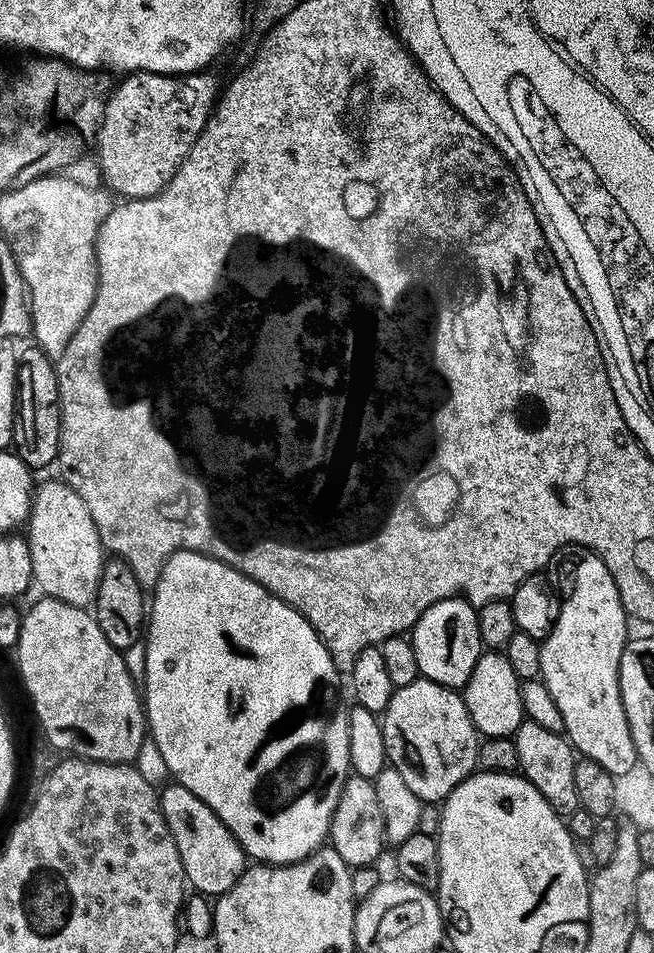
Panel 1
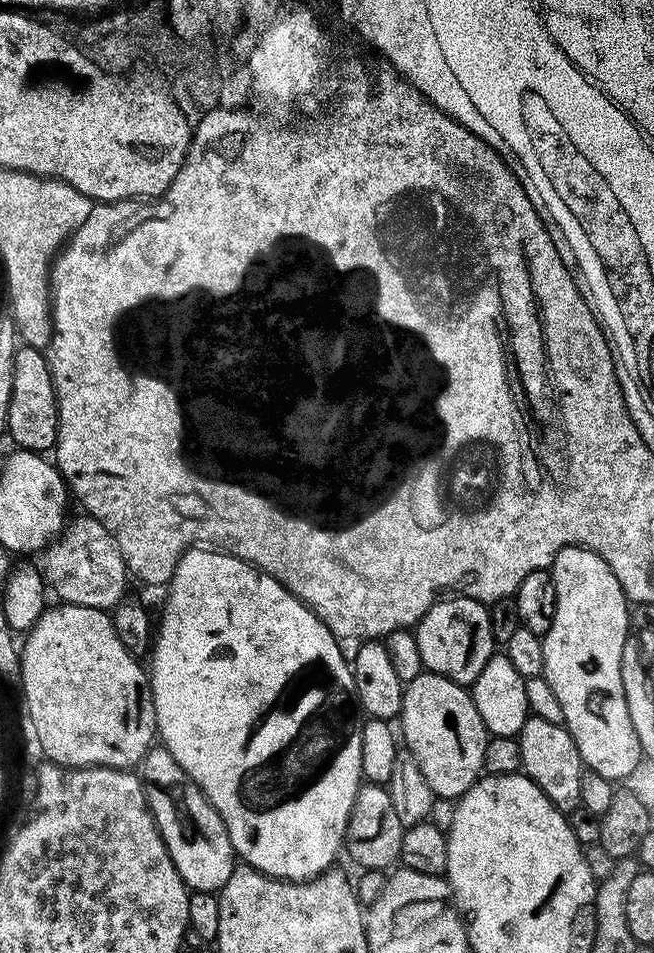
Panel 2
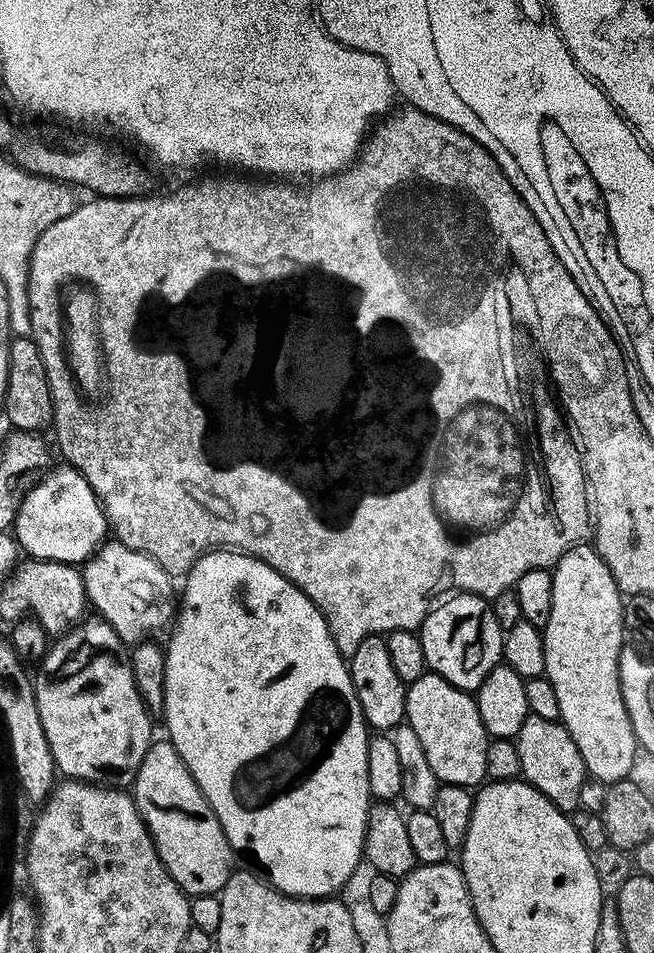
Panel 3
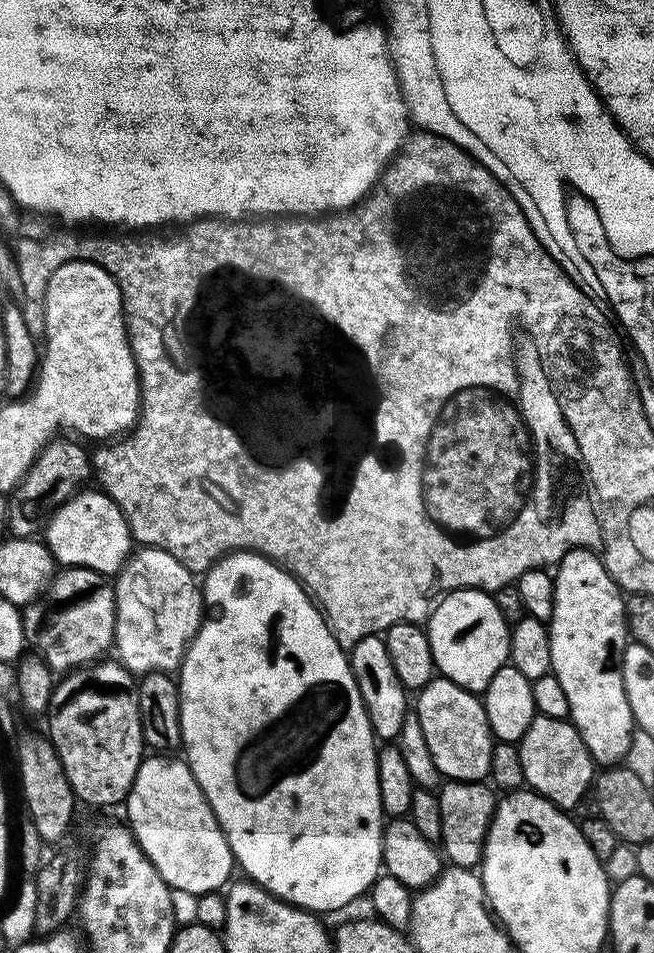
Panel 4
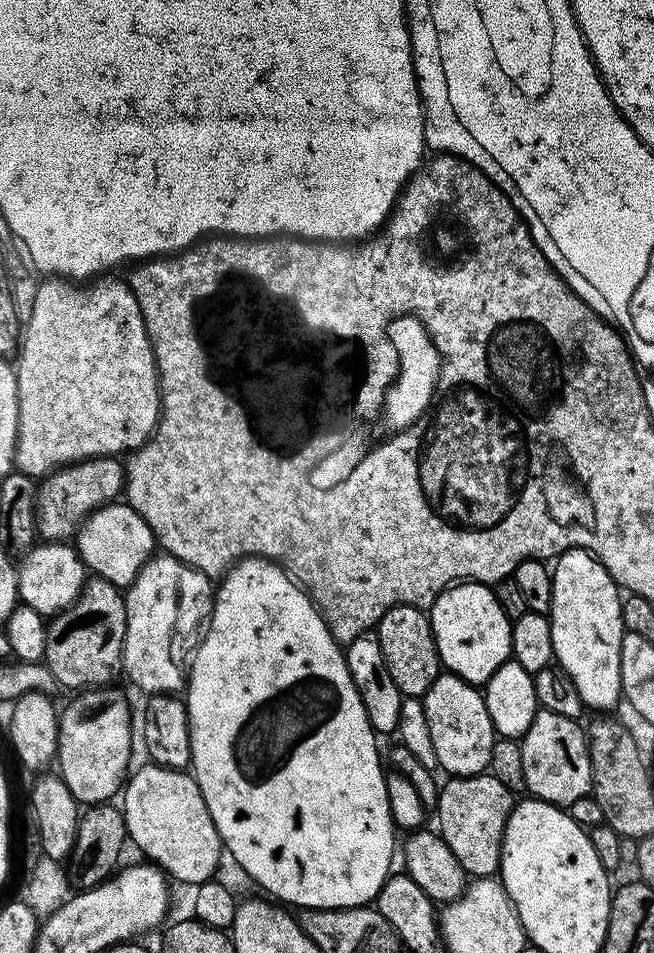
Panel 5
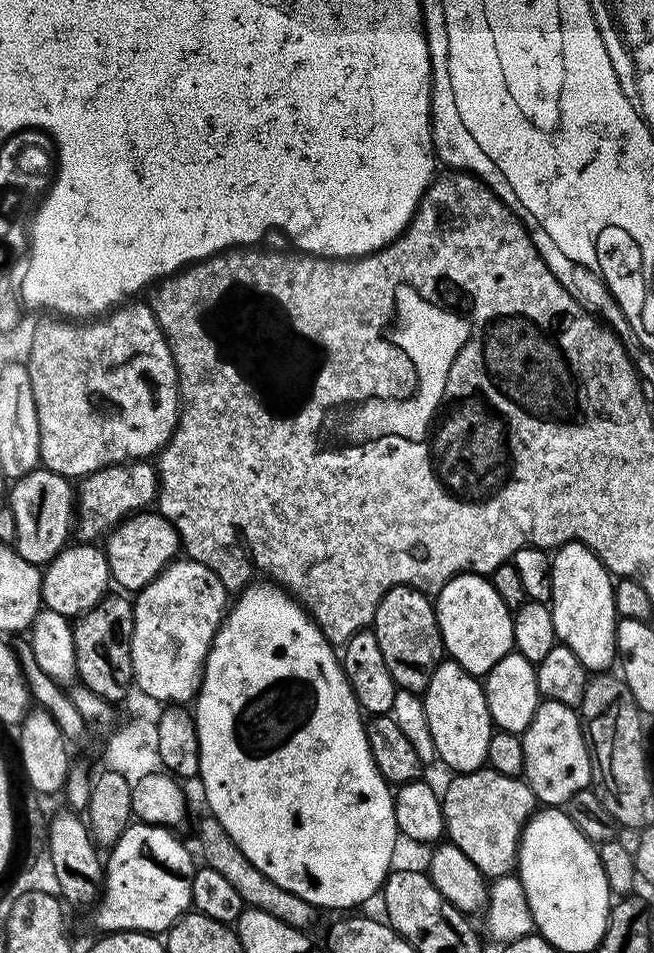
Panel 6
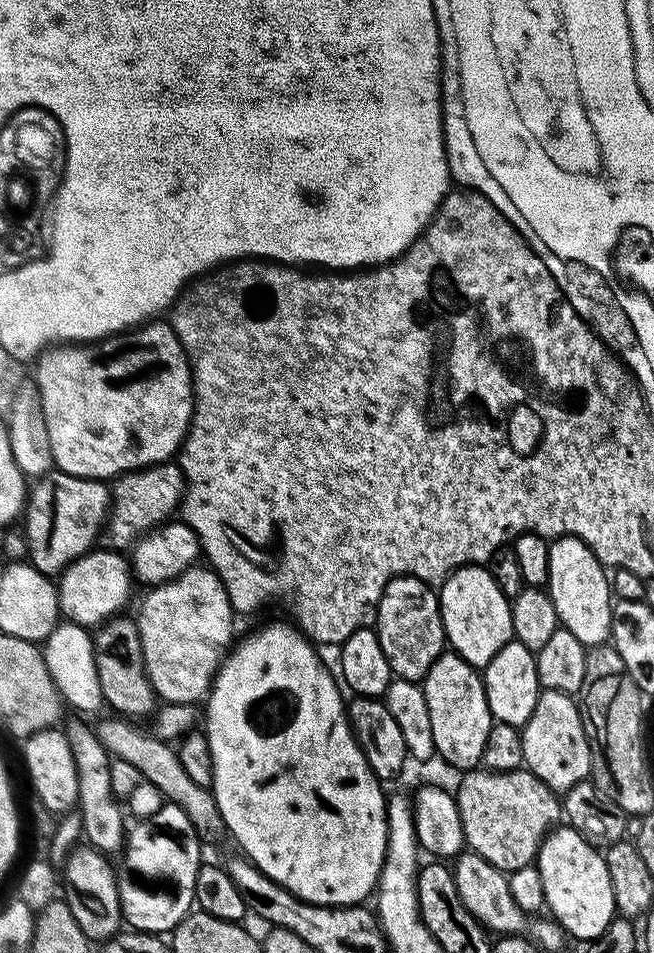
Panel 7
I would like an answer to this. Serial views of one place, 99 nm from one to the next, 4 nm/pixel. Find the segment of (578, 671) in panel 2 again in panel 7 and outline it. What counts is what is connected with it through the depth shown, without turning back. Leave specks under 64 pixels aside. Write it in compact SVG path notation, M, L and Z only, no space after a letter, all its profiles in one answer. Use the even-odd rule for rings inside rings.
M562 536L549 543L546 591L554 602L561 625L570 630L578 642L585 646L600 646L603 640L605 643L611 637L614 597L609 573L600 559L577 536Z

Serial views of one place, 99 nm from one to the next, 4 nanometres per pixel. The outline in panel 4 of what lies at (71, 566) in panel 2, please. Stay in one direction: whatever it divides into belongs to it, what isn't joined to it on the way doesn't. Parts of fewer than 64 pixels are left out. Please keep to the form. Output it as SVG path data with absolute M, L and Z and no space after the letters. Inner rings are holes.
M140 546L114 577L118 659L129 672L175 673L184 652L204 623L204 594L197 577L174 554L161 548Z

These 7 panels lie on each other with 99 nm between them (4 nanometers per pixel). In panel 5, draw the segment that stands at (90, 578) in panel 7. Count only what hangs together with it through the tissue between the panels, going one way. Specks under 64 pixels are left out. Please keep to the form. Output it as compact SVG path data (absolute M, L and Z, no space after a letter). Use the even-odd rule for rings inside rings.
M40 542L38 544L37 548L32 548L25 554L24 561L19 561L16 569L16 590L23 607L33 608L39 616L55 618L67 610L80 596L80 591L86 583L86 569L80 560L79 552L71 543Z

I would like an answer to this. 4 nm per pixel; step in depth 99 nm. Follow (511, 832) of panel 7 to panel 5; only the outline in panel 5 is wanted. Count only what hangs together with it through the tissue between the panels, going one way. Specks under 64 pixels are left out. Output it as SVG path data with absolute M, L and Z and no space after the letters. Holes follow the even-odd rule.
M491 774L452 776L445 784L443 781L434 809L436 820L440 823L438 831L469 877L492 878L499 873L500 851L504 849L504 832L508 828L508 819L514 807L512 796L514 796L513 789L507 788L496 776Z

